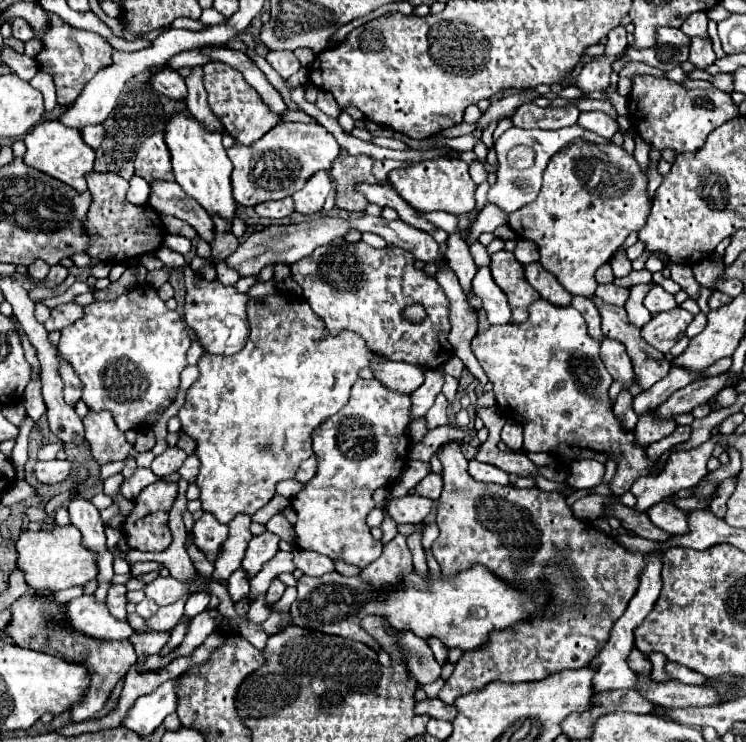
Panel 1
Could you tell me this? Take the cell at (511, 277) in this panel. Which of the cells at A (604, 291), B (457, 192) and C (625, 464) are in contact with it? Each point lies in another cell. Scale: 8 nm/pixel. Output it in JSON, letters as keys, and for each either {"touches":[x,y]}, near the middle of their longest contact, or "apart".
{"A":"apart","B":"apart","C":{"touches":[528,313]}}

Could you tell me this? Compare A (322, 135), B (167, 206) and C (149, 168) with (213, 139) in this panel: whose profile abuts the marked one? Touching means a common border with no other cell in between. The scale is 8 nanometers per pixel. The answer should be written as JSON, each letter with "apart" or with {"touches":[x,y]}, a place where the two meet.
{"A":{"touches":[229,178]},"B":{"touches":[193,198]},"C":{"touches":[169,156]}}

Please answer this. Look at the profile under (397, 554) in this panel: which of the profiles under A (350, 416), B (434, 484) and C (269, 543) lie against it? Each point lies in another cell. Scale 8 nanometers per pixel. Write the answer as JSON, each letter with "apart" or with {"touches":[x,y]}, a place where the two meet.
{"A":{"touches":[374,559]},"B":"apart","C":"apart"}

